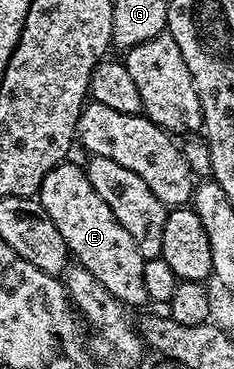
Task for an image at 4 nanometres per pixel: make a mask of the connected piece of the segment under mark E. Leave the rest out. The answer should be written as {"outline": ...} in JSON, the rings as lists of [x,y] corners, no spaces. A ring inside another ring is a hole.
{"outline":[[[73,161],[60,163],[53,167],[47,177],[43,177],[43,185],[39,198],[45,215],[55,221],[55,229],[63,233],[63,241],[67,241],[70,256],[80,266],[87,268],[91,277],[107,289],[117,300],[130,308],[136,309],[142,303],[150,302],[147,288],[143,285],[143,265],[146,259],[139,253],[131,233],[115,221],[115,213],[91,189],[91,181],[85,175],[84,166],[76,167]]]}

